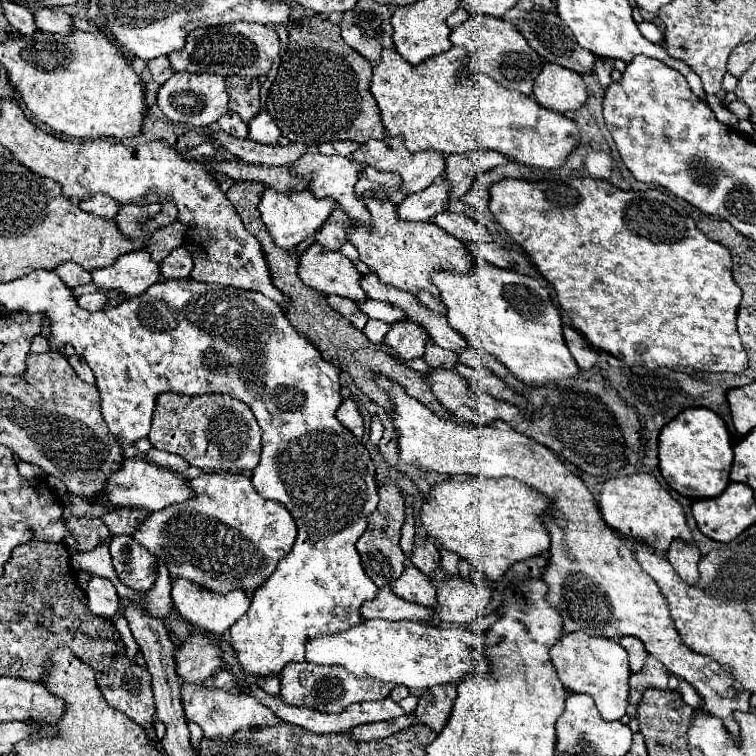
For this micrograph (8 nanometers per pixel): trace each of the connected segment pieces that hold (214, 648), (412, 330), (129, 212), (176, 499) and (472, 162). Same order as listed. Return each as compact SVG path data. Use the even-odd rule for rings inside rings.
M191 634L183 640L175 654L177 672L183 682L203 684L211 674L223 670L227 664L223 660L223 648L219 640L211 640L201 634Z
M399 320L391 326L383 342L393 348L399 358L411 360L411 358L421 358L425 354L425 342L427 342L427 332L411 322L411 320Z
M145 202L145 204L129 204L129 206L121 206L119 214L115 216L121 232L129 238L145 238L145 234L141 232L143 224L153 218L157 212L161 210L161 206L157 202Z
M137 456L137 458L127 458L123 462L123 468L117 470L115 474L111 474L111 478L107 480L105 492L99 498L99 502L87 502L85 498L73 496L73 504L65 506L63 520L67 520L69 516L85 516L85 514L89 514L93 518L99 518L101 514L105 514L105 512L109 512L113 508L147 508L147 510L155 512L155 510L167 508L171 504L185 502L193 494L195 492L189 488L189 480L183 474L177 474L177 472L167 470L167 468L161 468L157 464L149 464L147 460Z
M477 150L477 152L447 156L445 178L451 184L451 198L463 198L469 186L479 176L507 162L509 158L505 154L499 154L493 150Z

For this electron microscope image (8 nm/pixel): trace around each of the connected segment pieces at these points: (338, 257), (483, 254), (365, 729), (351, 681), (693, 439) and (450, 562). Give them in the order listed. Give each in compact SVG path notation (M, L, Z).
M311 244L299 260L299 278L303 284L323 292L337 294L351 300L365 300L359 286L359 272L341 252L325 250L321 244Z
M471 242L471 244L465 244L465 248L469 250L469 254L473 258L481 258L481 260L493 264L493 266L499 266L499 268L513 268L515 266L511 254L495 242L491 242L491 244Z
M405 714L403 718L395 718L395 720L385 720L385 722L375 722L375 724L363 724L363 726L355 726L351 730L355 740L361 742L369 742L369 740L379 740L379 738L387 738L399 730L405 730L407 726L415 724L415 714Z
M311 662L287 664L281 670L281 698L293 706L309 706L319 712L343 712L349 704L363 700L383 700L391 694L393 684L375 682L373 678L359 678L347 674L341 666L315 666Z
M687 408L673 418L659 436L659 466L665 482L681 496L699 500L715 498L729 484L733 448L721 416L707 408Z
M443 550L443 570L447 570L447 574L459 574L459 556L451 554L449 550Z

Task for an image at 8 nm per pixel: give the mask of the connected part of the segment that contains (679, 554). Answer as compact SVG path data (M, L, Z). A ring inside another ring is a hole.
M675 540L671 548L667 550L667 560L675 568L675 572L691 586L697 584L699 580L699 570L697 564L701 560L701 552L695 544L685 544L681 540Z

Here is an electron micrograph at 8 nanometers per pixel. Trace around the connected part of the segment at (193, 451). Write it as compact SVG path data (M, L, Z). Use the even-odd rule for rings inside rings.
M165 392L159 396L153 412L153 424L149 432L149 442L157 450L165 450L181 456L189 466L201 468L203 472L243 472L253 470L259 464L261 456L261 428L249 410L247 404L223 394L201 394L201 396L183 396L175 392Z

